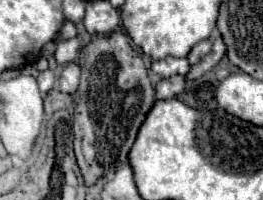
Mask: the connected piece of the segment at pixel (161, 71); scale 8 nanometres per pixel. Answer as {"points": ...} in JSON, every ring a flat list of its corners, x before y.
{"points":[[167,56,167,58,163,58,163,60,157,60,157,62,153,62,153,66,151,66,151,70,157,74,157,76,161,76,161,78,171,78,173,74,181,74,181,76,185,76,187,72,189,72,189,62,185,60,185,58,175,58,175,56]]}

